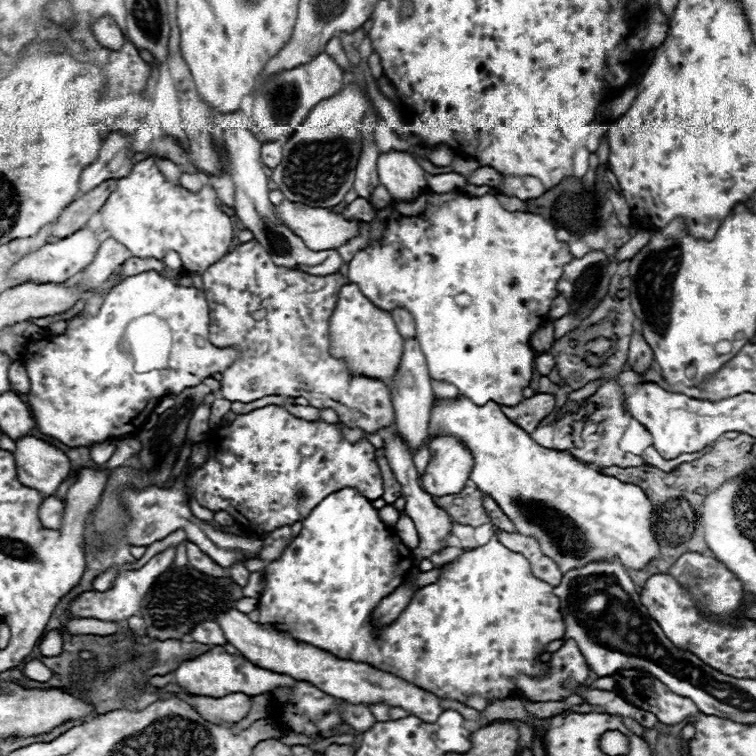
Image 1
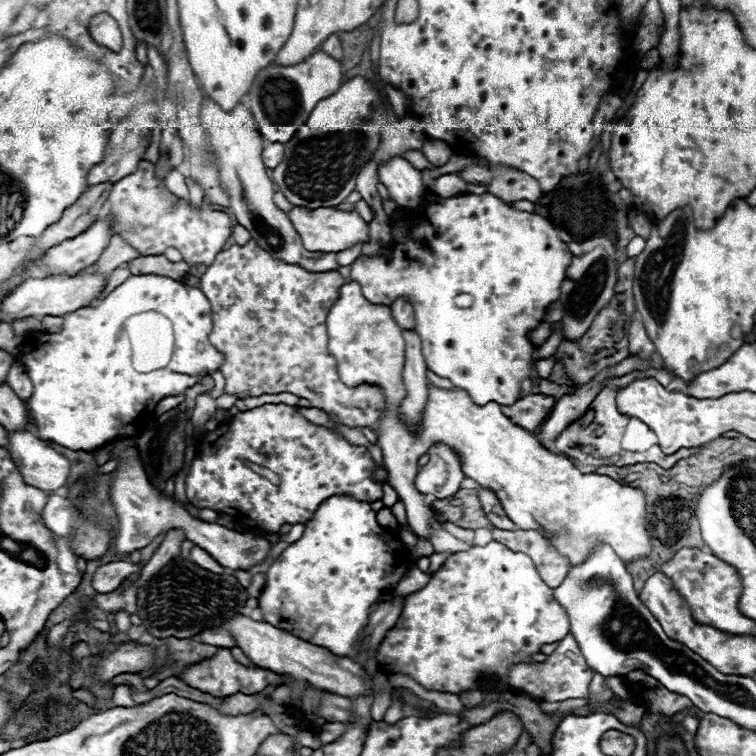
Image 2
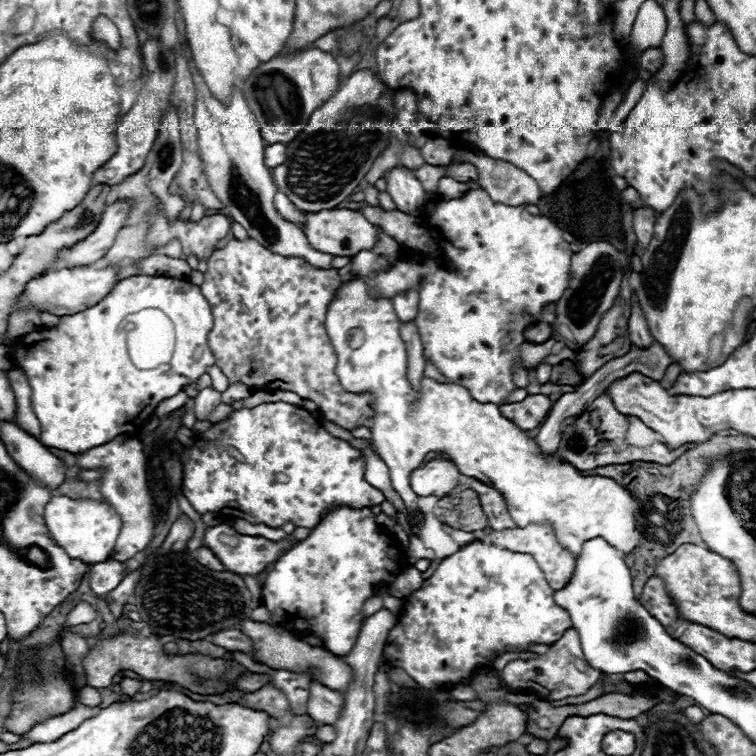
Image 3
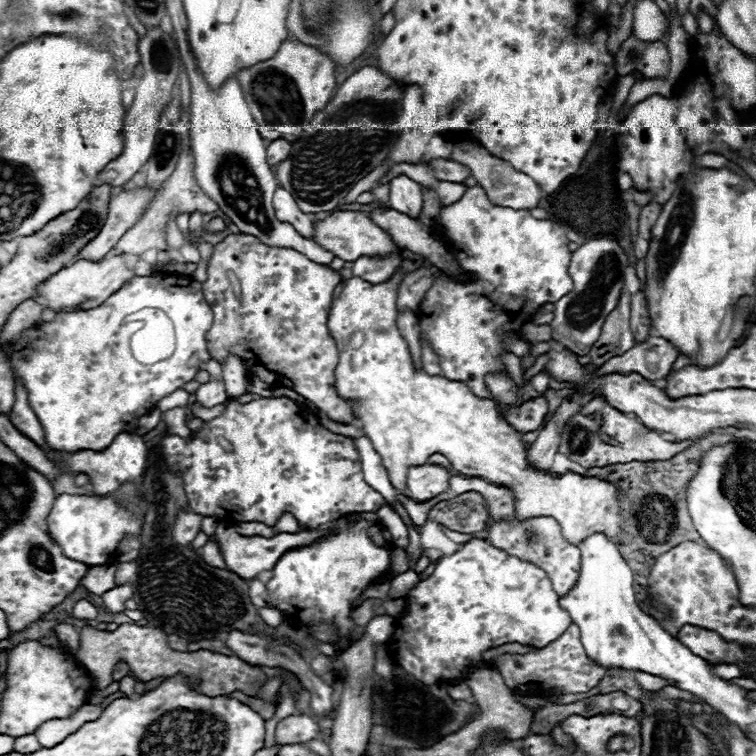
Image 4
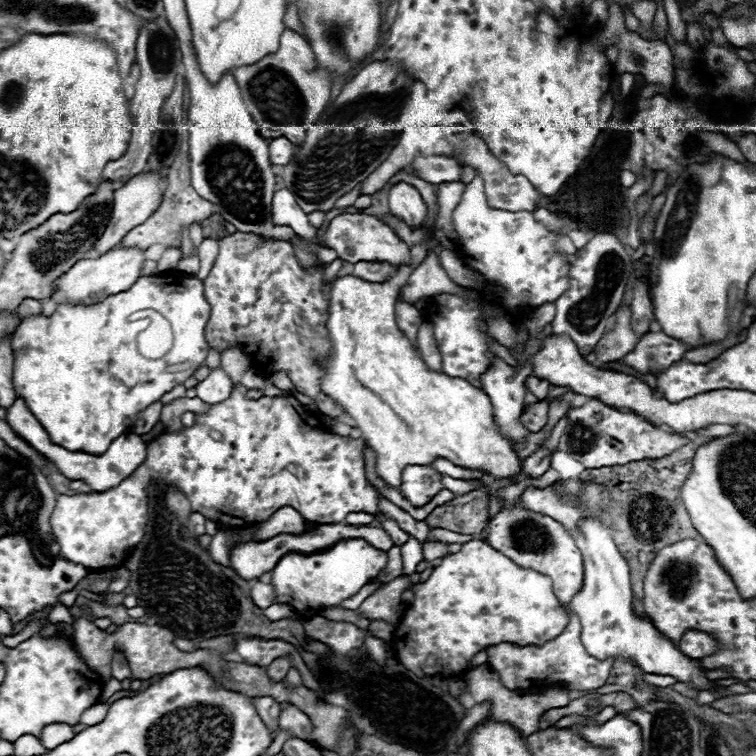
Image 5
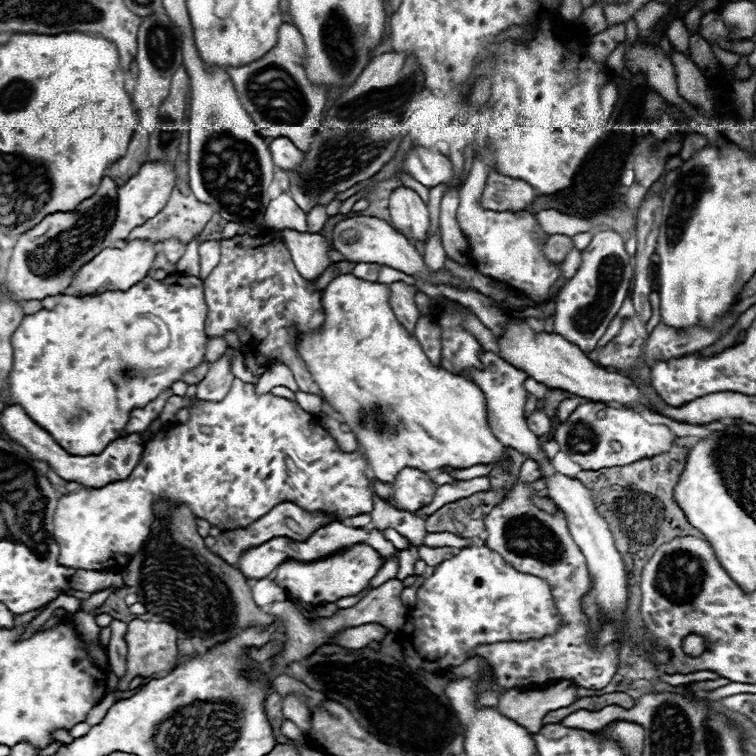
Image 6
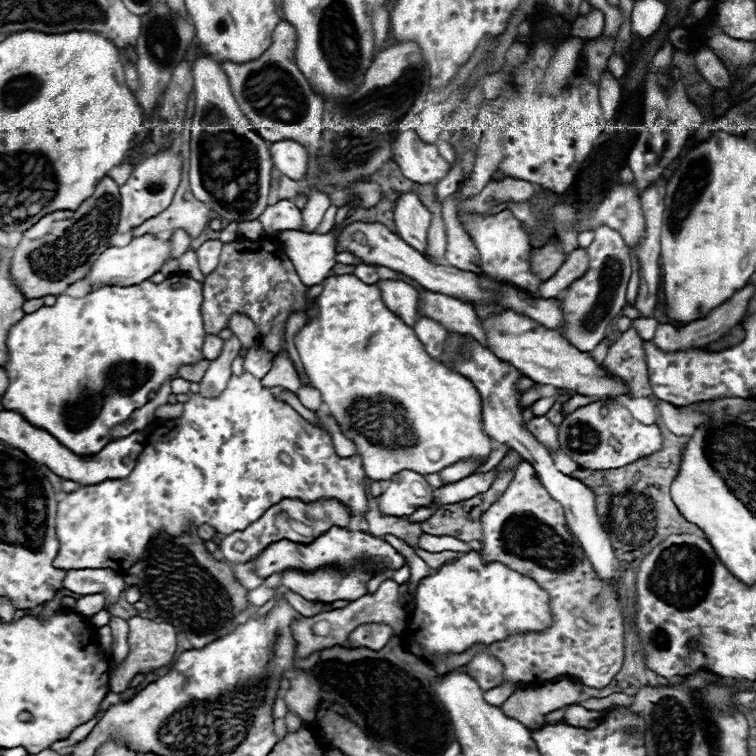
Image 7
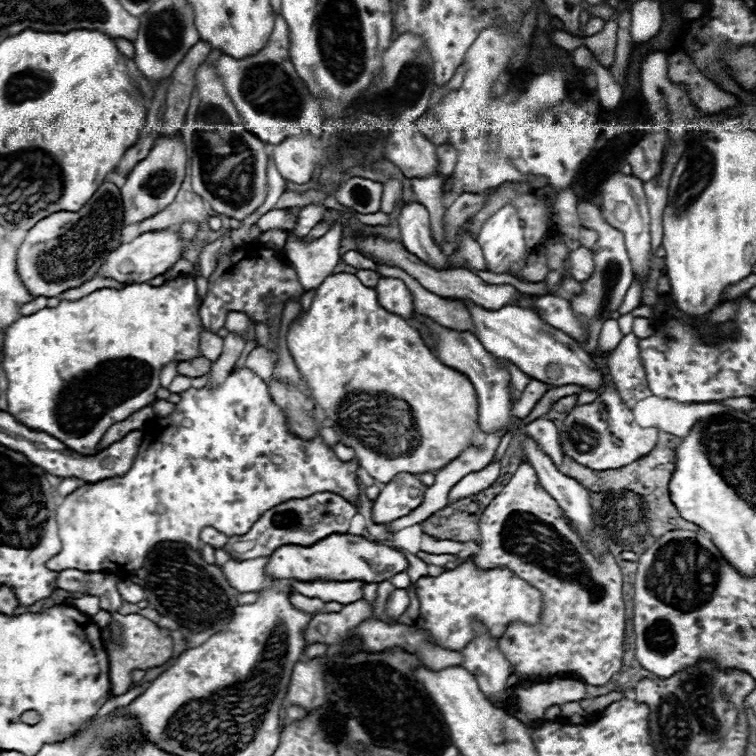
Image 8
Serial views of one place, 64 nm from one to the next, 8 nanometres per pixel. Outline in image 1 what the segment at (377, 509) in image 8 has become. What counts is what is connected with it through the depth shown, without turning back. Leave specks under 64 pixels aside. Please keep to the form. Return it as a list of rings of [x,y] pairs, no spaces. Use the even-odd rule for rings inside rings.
[[[438,436],[430,442],[430,462],[420,476],[420,486],[432,496],[456,494],[464,488],[472,464],[468,448],[456,438]]]

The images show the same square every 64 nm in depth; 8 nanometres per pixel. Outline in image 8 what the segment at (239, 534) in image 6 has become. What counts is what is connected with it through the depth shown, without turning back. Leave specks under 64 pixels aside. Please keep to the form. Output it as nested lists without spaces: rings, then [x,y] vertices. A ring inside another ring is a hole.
[[[318,492],[302,500],[288,500],[272,510],[268,510],[248,534],[232,536],[224,546],[226,552],[232,554],[236,560],[252,560],[260,556],[270,556],[276,548],[284,544],[298,544],[310,546],[330,534],[346,534],[350,526],[350,518],[356,514],[356,506],[344,500],[340,494],[334,492]]]

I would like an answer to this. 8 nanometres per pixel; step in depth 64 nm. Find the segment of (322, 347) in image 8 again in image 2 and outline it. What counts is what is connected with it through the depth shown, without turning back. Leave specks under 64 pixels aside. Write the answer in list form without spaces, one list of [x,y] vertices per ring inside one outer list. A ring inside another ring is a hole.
[[[348,282],[340,288],[340,296],[328,312],[326,328],[330,338],[328,350],[338,360],[338,374],[346,386],[350,388],[356,388],[360,384],[378,386],[384,392],[388,408],[390,404],[398,404],[404,400],[406,396],[406,386],[402,382],[404,338],[390,308],[384,308],[384,304],[372,304],[370,300],[364,298],[360,284]],[[428,384],[420,432],[408,430],[398,420],[384,420],[376,426],[376,434],[388,468],[388,482],[396,488],[406,506],[408,524],[420,538],[428,536],[432,518],[438,522],[444,522],[444,518],[426,508],[424,496],[414,488],[418,460],[434,444],[446,444],[460,456],[462,472],[468,478],[496,492],[508,518],[518,528],[542,532],[572,566],[584,562],[596,542],[610,544],[624,562],[650,554],[650,534],[644,528],[646,500],[638,488],[622,486],[602,474],[580,472],[570,458],[546,450],[528,430],[512,424],[496,402],[478,406],[460,388],[444,390]]]

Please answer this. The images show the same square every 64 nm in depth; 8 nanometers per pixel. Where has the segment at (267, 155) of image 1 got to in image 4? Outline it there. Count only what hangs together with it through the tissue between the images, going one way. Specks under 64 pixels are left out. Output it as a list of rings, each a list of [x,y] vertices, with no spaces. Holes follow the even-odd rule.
[[[274,140],[268,144],[268,164],[276,166],[290,156],[292,144],[288,140]]]

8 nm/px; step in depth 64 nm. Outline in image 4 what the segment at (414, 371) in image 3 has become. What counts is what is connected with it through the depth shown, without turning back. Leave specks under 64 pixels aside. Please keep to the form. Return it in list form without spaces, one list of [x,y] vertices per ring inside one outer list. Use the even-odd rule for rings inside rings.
[[[398,312],[396,324],[398,324],[400,334],[408,342],[408,348],[410,348],[410,354],[412,354],[412,360],[414,360],[416,368],[422,368],[422,360],[420,360],[420,354],[422,354],[420,352],[420,320],[418,320],[418,314],[416,312]]]

